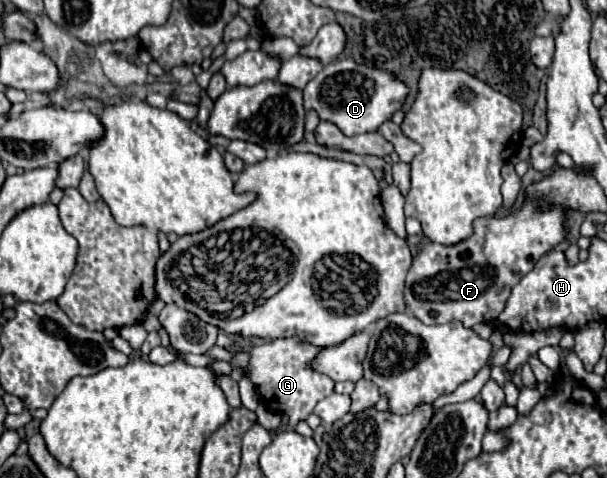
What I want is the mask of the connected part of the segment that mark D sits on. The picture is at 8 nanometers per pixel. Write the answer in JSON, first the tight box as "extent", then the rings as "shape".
{"extent":[304,58,408,136],"shape":[[[350,58],[334,60],[324,66],[304,88],[304,110],[314,110],[320,120],[330,122],[346,136],[376,132],[378,126],[402,106],[408,88],[394,80],[392,74],[378,68],[360,66]]]}

